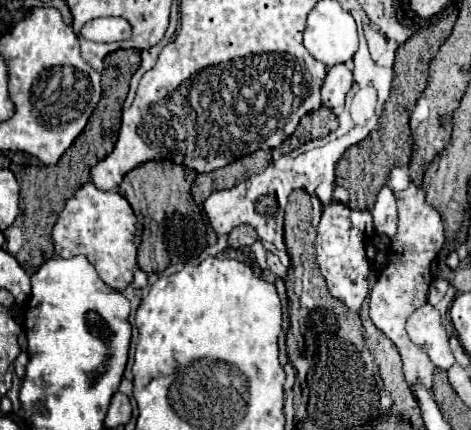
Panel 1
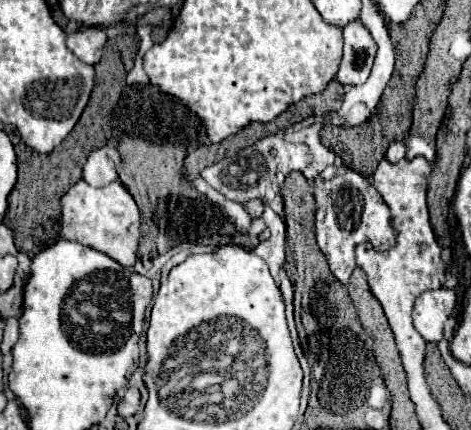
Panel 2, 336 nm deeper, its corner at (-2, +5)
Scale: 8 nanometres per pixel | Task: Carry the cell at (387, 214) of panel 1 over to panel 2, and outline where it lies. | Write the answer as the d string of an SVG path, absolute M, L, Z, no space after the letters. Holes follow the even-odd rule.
M395 141L395 143L391 143L391 147L387 149L385 157L387 157L389 163L397 163L397 161L401 161L401 159L405 157L405 143L403 143L403 141Z

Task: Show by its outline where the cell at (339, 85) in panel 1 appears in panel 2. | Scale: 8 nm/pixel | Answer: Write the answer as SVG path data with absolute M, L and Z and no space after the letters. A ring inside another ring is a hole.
M359 19L343 27L343 39L343 59L335 81L341 85L363 85L373 65L375 41Z

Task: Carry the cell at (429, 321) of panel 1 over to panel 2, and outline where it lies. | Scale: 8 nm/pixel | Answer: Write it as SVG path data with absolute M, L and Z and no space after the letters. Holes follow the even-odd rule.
M435 289L421 293L413 307L413 325L419 335L429 343L439 343L439 339L443 339L447 311L451 311L453 307L455 291L451 289Z

